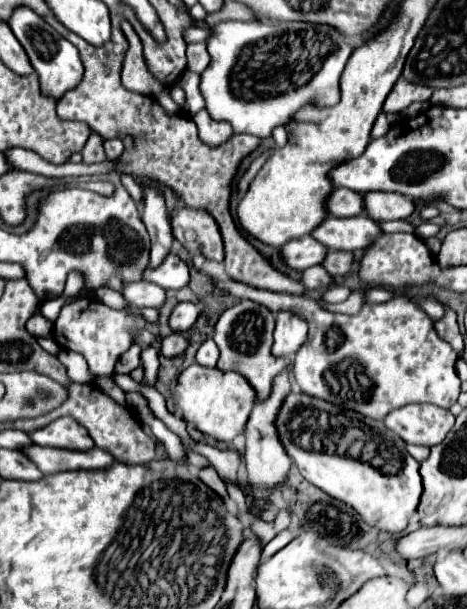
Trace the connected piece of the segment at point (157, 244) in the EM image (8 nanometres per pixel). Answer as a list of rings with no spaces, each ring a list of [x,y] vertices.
[[[142,187],[142,191],[144,191],[144,197],[140,201],[140,207],[142,207],[140,217],[142,217],[142,223],[148,229],[150,239],[152,239],[150,265],[156,267],[168,255],[174,237],[172,237],[172,231],[170,231],[170,221],[168,221],[164,195],[154,187]]]

